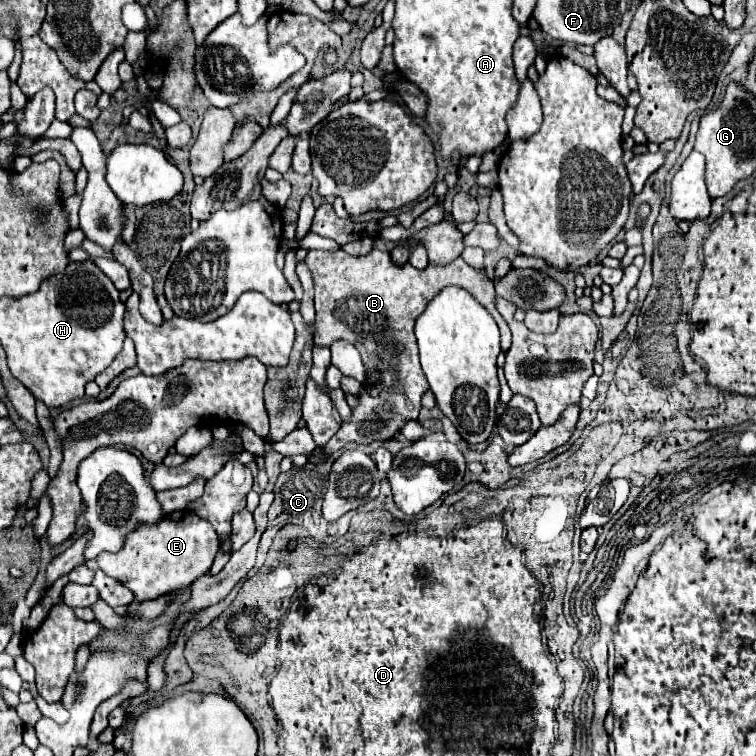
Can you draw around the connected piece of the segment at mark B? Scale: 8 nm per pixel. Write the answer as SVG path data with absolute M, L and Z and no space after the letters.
M310 250L306 264L314 276L316 288L316 346L330 346L334 340L352 342L366 366L366 374L380 372L380 378L372 388L358 392L358 406L352 416L342 422L336 436L324 446L326 456L344 448L348 442L372 444L392 440L406 422L418 420L420 398L428 390L428 380L418 360L418 346L414 336L416 318L426 310L430 300L448 286L468 290L496 320L502 334L502 350L510 348L510 328L506 320L494 308L494 284L478 270L468 266L462 258L440 266L428 264L424 270L416 270L412 264L402 268L390 260L388 252L372 250L366 256L350 256L344 250L324 252Z

